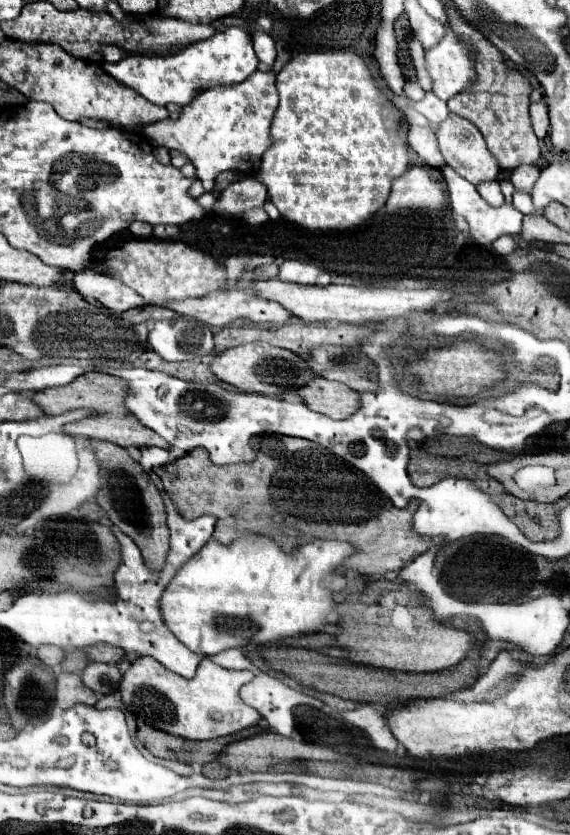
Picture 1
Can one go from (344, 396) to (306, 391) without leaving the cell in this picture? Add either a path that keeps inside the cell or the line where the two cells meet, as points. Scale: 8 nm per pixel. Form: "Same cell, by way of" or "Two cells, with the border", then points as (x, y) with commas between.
Same cell, by way of (333, 397)

